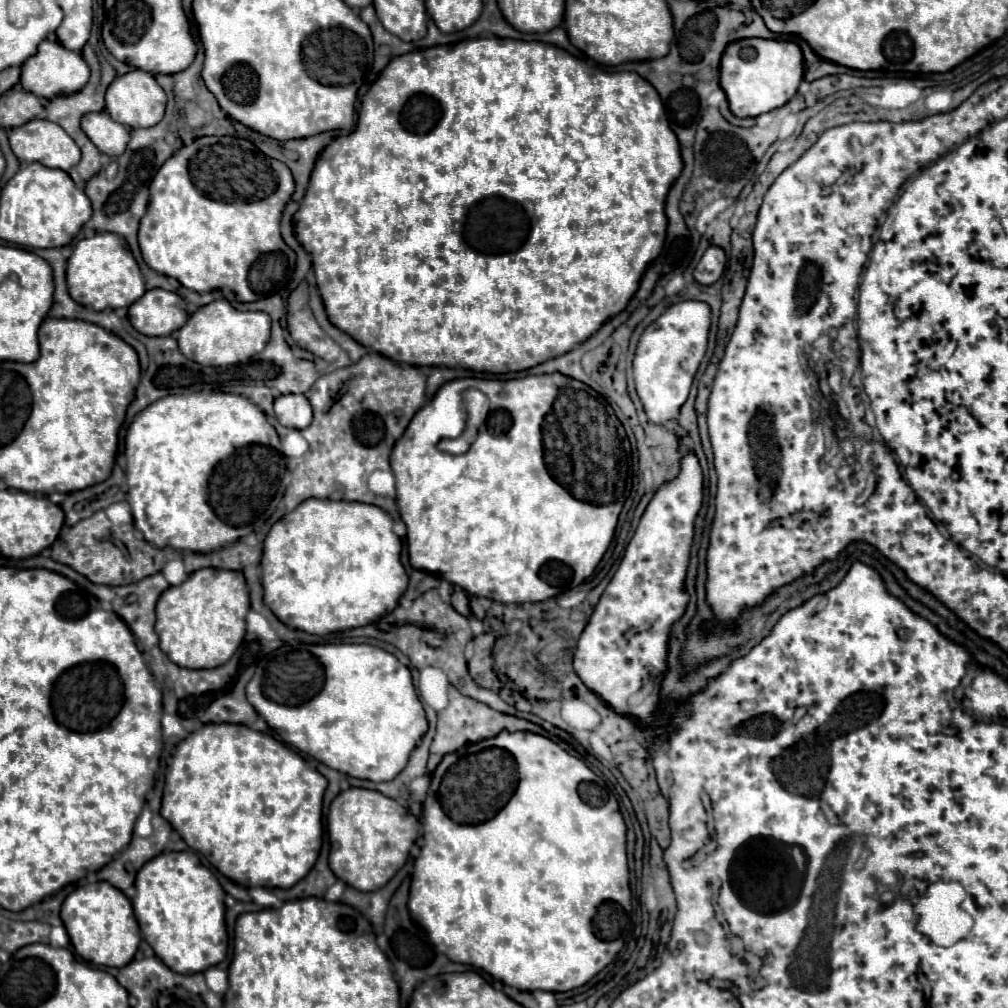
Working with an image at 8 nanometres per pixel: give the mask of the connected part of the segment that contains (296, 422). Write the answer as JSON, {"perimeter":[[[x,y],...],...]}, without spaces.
{"perimeter":[[[285,394],[275,400],[275,416],[283,426],[303,430],[313,420],[313,410],[303,394]]]}

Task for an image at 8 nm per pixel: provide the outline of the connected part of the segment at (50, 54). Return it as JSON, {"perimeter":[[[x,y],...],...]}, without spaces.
{"perimeter":[[[51,40],[41,42],[39,52],[33,58],[29,58],[21,68],[21,86],[31,94],[37,94],[39,98],[75,94],[87,84],[87,80],[89,80],[89,66],[83,60],[81,52],[67,50],[59,42],[51,42]]]}

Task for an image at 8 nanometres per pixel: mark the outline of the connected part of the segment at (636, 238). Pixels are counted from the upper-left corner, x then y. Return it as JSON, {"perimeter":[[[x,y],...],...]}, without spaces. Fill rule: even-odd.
{"perimeter":[[[461,40],[455,46],[435,46],[429,50],[415,50],[403,56],[393,58],[387,68],[381,72],[379,80],[369,88],[369,92],[361,100],[361,108],[358,111],[359,122],[357,128],[347,134],[339,136],[333,140],[319,156],[317,166],[311,174],[309,188],[305,192],[305,198],[299,206],[299,210],[293,216],[293,228],[297,240],[303,244],[303,248],[313,256],[313,270],[317,278],[317,288],[323,292],[323,304],[327,310],[327,316],[331,324],[347,332],[351,338],[355,338],[359,344],[373,348],[375,352],[383,354],[385,358],[397,362],[397,364],[413,364],[413,366],[461,366],[461,368],[471,368],[477,372],[491,372],[491,374],[503,374],[503,372],[519,372],[533,368],[545,360],[557,358],[561,354],[567,354],[573,350],[577,344],[585,342],[589,336],[593,336],[599,326],[603,326],[609,318],[619,314],[631,296],[637,292],[639,280],[653,262],[663,246],[665,240],[665,230],[667,230],[667,216],[665,216],[665,198],[675,182],[675,178],[683,170],[683,160],[679,154],[679,142],[669,130],[669,122],[665,118],[663,102],[653,90],[653,86],[643,80],[637,72],[595,72],[591,66],[587,66],[583,60],[567,54],[563,48],[553,46],[553,44],[543,44],[543,42],[523,42],[523,40],[513,40],[513,42],[473,42],[473,40]]]}

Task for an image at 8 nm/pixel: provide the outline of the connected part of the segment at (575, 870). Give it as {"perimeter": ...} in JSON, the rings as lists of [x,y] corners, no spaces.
{"perimeter":[[[503,730],[493,738],[481,740],[477,744],[469,744],[461,752],[444,756],[431,775],[427,800],[423,802],[423,846],[419,858],[415,860],[415,874],[411,882],[411,894],[409,894],[409,908],[411,908],[409,914],[425,928],[433,946],[437,946],[437,950],[441,950],[449,960],[481,968],[493,978],[497,978],[499,982],[523,992],[533,992],[533,990],[567,992],[583,986],[595,974],[599,974],[609,962],[613,962],[617,952],[623,948],[619,914],[625,914],[625,908],[629,906],[631,906],[631,890],[629,890],[629,868],[627,868],[627,854],[625,854],[623,816],[619,812],[615,796],[609,794],[605,784],[579,758],[567,754],[561,746],[557,746],[545,736],[531,734],[531,732],[507,732],[507,730]]]}

